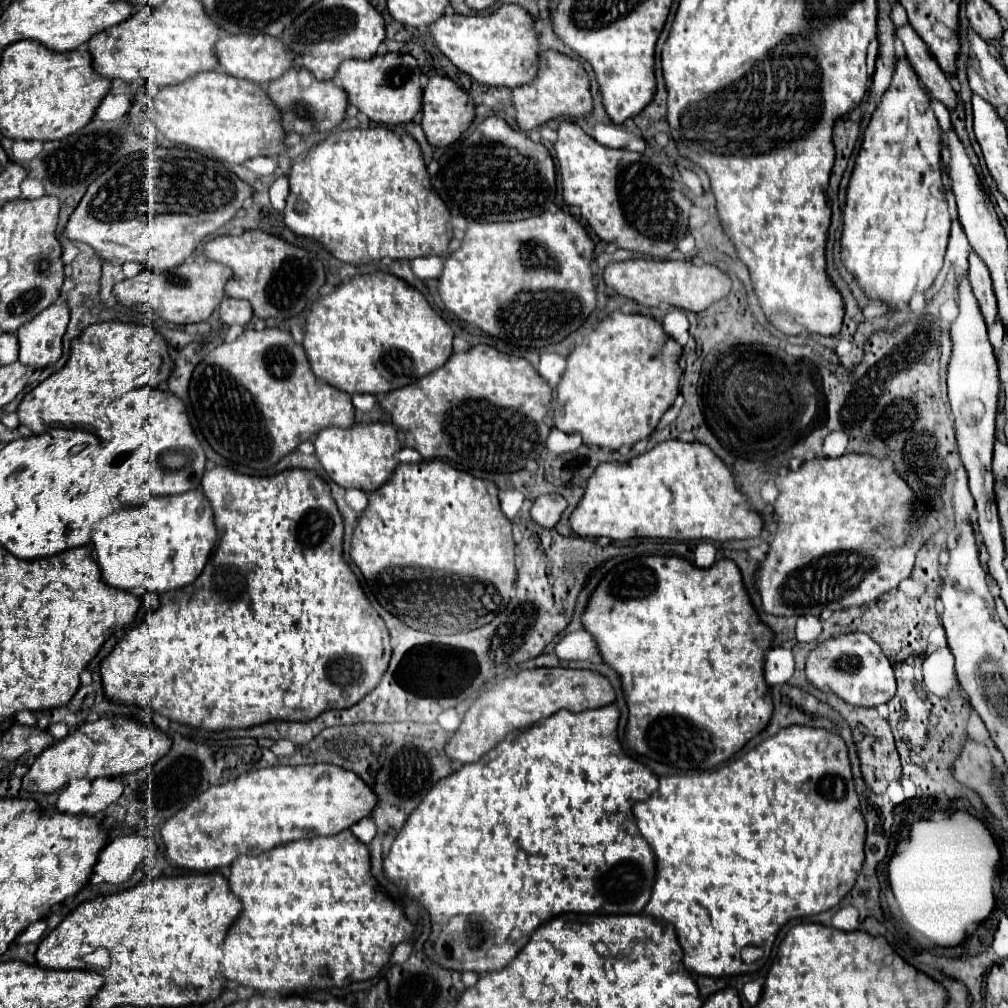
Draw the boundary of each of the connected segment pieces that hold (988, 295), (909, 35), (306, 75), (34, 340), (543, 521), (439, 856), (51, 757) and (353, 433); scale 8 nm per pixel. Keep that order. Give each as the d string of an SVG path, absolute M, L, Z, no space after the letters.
M975 252L969 254L969 274L967 276L969 276L969 282L973 286L975 298L979 300L981 314L983 314L985 322L991 324L995 320L995 314L997 314L997 298L993 292L991 274L989 274L985 262Z
M911 24L897 28L897 38L903 42L907 60L913 66L919 80L923 82L923 86L929 90L929 94L933 98L941 100L947 108L953 108L955 106L955 90L951 88L943 70L931 56L931 50L927 50L927 44L917 36L917 32L911 28Z
M289 68L281 78L269 82L267 96L281 112L281 126L285 132L311 134L311 132L327 132L335 128L343 120L343 112L347 108L347 96L335 82L321 82L309 70Z
M53 304L17 330L19 362L41 370L61 358L61 338L69 324L67 304Z
M543 494L533 500L531 518L543 528L553 528L559 522L565 508L567 508L567 502L561 494Z
M615 704L603 706L603 708L595 708L595 710L585 710L579 714L571 714L567 710L561 710L553 716L549 716L547 720L541 720L539 724L533 724L525 730L515 730L509 732L505 736L505 740L501 740L491 752L487 752L479 762L473 764L463 764L457 772L453 772L451 776L439 780L429 792L427 798L423 798L423 802L409 814L407 822L403 824L401 832L397 834L389 856L383 860L383 874L391 884L399 884L405 882L405 896L411 896L413 900L417 900L427 912L431 920L431 934L433 932L442 932L442 927L449 920L458 915L469 918L475 914L481 914L495 932L495 940L501 938L501 948L495 950L498 944L494 944L493 948L487 952L485 958L475 960L477 956L469 954L469 942L471 942L471 930L466 928L466 938L468 943L467 951L462 954L463 970L459 972L473 971L477 974L499 970L505 967L515 954L519 954L519 950L523 950L523 946L529 942L533 930L537 930L539 924L565 914L565 912L575 912L575 914L639 914L643 910L643 906L649 902L651 898L651 886L655 880L655 856L651 852L651 848L647 846L647 842L643 840L643 836L639 834L637 826L635 826L635 818L633 818L633 804L647 800L659 786L657 776L643 766L641 762L633 760L631 756L625 754L625 750L621 748L619 740L617 740L617 720L619 720L619 710Z
M129 716L99 718L91 724L81 724L67 738L55 742L35 758L23 776L23 788L37 794L53 794L65 788L75 778L117 778L137 772L147 764L155 764L171 748L171 738L157 726L141 726Z
M381 422L365 426L355 424L351 428L325 428L315 436L313 444L315 456L319 458L329 478L343 488L359 488L363 492L373 492L383 482L387 482L387 478L399 464L393 456L397 450L401 450L399 436L393 426Z

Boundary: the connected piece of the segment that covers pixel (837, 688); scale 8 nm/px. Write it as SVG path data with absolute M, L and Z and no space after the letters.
M865 632L839 634L829 640L823 640L807 656L805 672L807 680L815 688L823 692L833 692L851 706L873 708L879 704L887 704L895 696L893 668L887 656L881 652L881 646L875 640L871 640Z

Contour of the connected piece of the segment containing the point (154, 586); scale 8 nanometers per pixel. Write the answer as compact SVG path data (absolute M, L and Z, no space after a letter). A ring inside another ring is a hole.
M201 490L177 496L149 498L139 508L121 508L93 532L91 548L97 552L103 580L117 590L145 588L149 592L169 592L191 584L207 564L215 546L215 524L211 506Z

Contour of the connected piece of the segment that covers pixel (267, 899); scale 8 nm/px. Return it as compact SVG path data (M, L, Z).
M343 830L341 834L333 834L333 836L319 836L313 840L295 840L295 842L285 842L279 844L259 856L239 856L233 864L231 864L231 874L229 874L229 886L231 892L241 900L243 910L237 916L237 920L233 922L233 926L227 932L227 938L223 942L223 976L227 980L239 982L241 986L253 988L257 992L281 992L281 994L289 994L297 988L345 988L351 982L361 982L361 980L369 980L375 978L387 964L389 964L389 956L393 952L393 948L403 942L409 940L413 934L413 926L407 920L403 908L399 904L395 904L385 892L377 890L377 880L371 876L371 862L369 862L369 850L365 844L361 844L349 830Z

